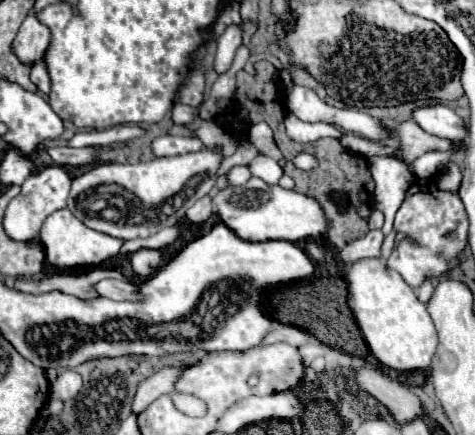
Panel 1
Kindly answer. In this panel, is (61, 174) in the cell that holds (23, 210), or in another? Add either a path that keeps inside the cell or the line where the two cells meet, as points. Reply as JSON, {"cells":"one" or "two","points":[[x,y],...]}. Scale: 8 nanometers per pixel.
{"cells":"one","points":[[31,196],[45,174]]}

